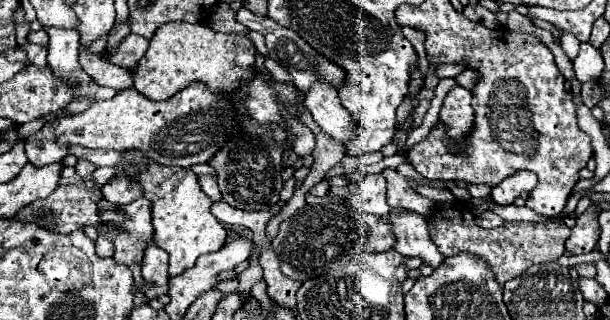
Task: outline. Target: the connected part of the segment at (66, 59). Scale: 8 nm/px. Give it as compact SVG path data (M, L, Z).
M45 28L49 34L49 54L47 62L53 70L53 74L73 88L75 100L93 96L95 100L113 98L117 90L105 88L95 84L95 80L89 78L89 74L79 64L79 32L77 30L63 30L63 28Z

